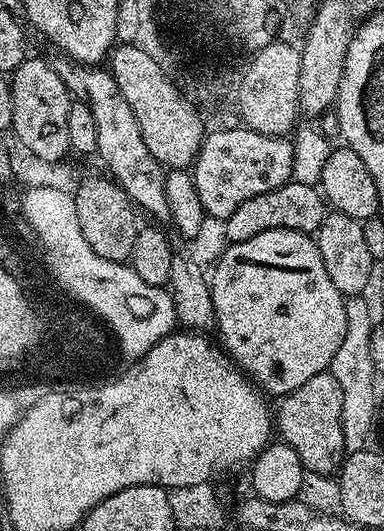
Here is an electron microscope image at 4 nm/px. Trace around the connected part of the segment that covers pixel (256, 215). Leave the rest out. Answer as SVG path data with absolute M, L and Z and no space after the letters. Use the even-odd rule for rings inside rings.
M290 180L274 191L266 191L266 195L254 195L254 199L242 203L242 207L238 207L230 219L223 221L222 229L229 242L254 239L254 235L262 235L262 231L275 229L293 229L312 235L322 223L325 212L324 195L317 186Z

